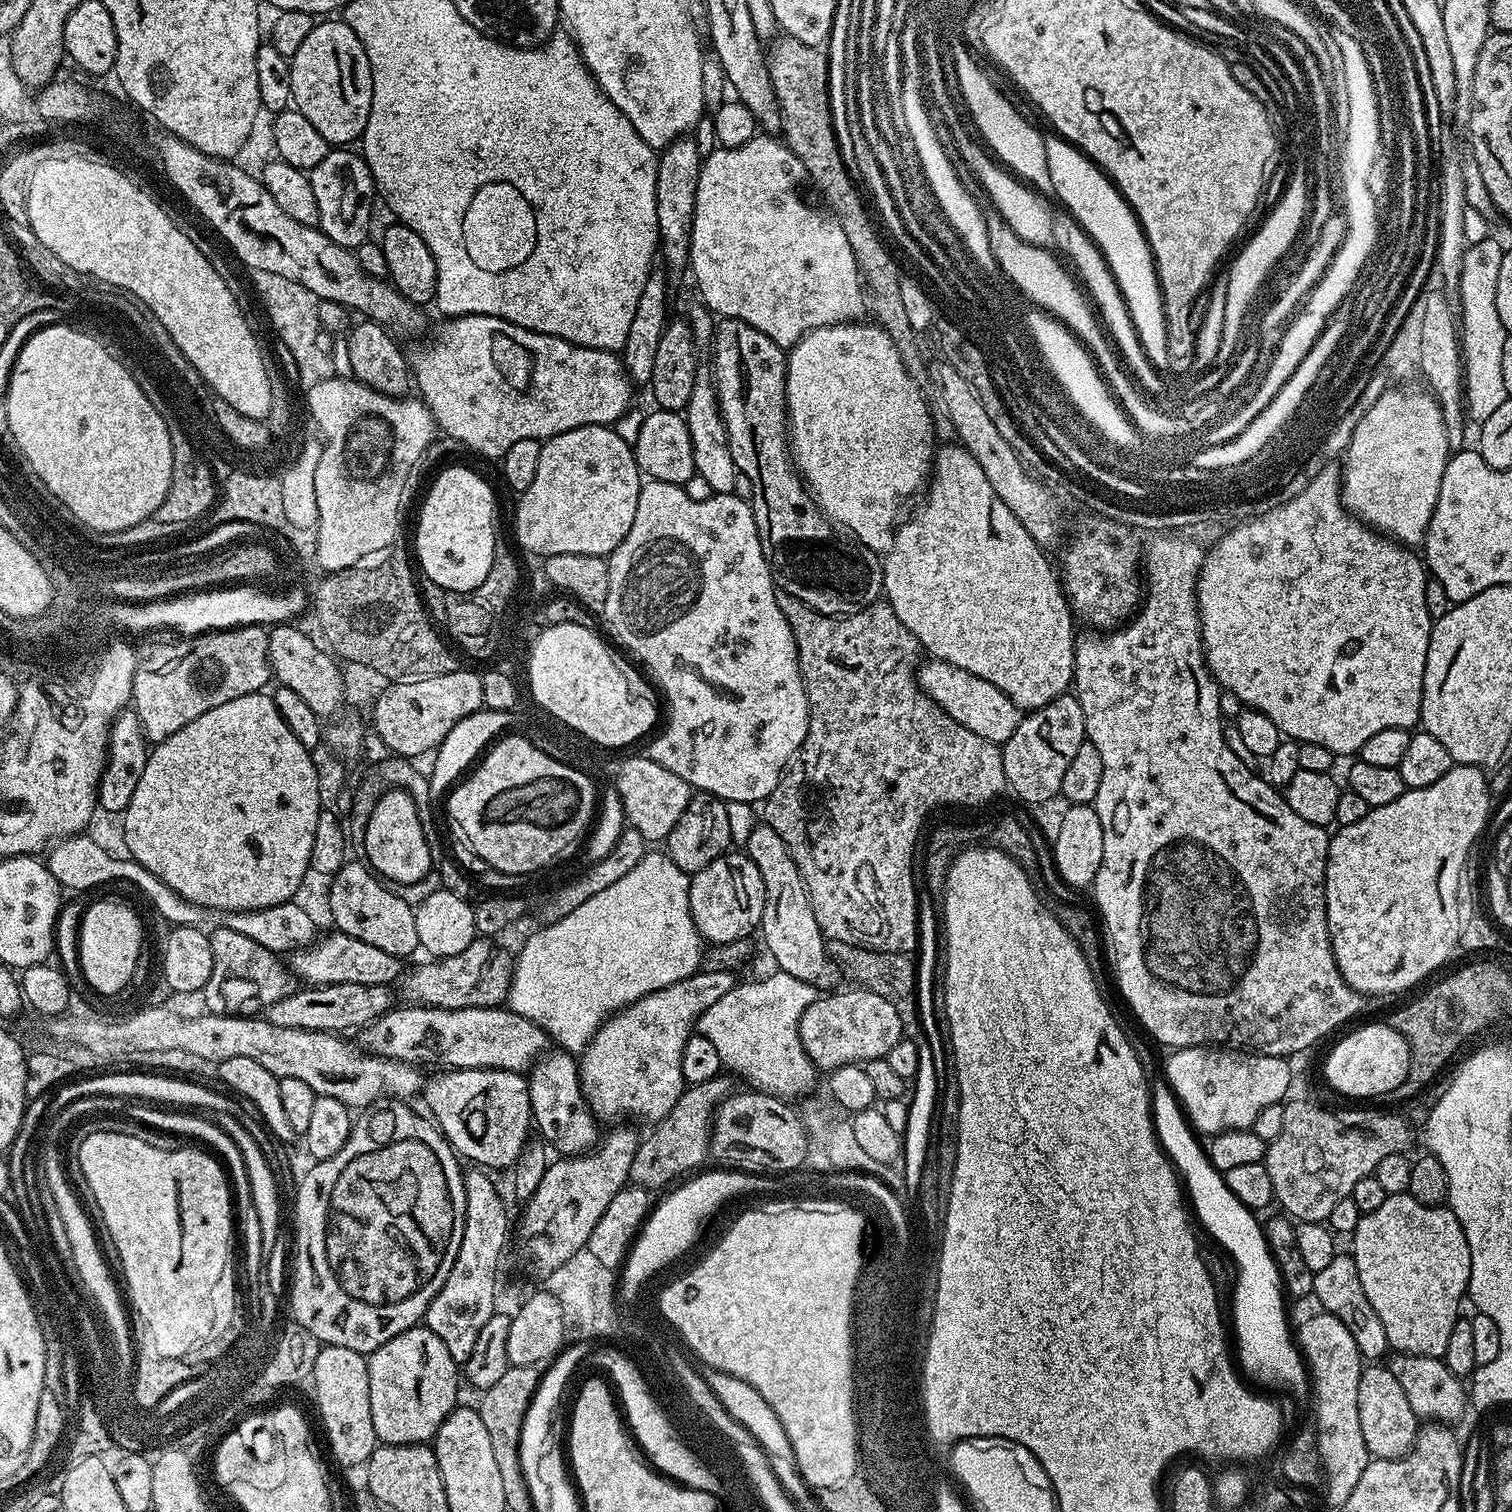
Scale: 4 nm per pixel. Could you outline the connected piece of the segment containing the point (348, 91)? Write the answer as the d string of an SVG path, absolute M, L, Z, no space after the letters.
M324 18L321 22L313 23L306 42L298 49L298 54L290 57L292 65L292 104L296 111L303 114L310 126L326 138L329 146L352 146L361 139L366 130L366 122L370 118L370 106L372 105L372 71L370 70L370 58L366 58L366 50L350 30L350 26L344 24L340 18Z

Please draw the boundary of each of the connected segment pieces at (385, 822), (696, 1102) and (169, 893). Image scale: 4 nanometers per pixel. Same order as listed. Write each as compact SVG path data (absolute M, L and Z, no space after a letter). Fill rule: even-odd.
M401 788L385 793L377 802L366 826L365 846L371 871L392 884L413 884L433 871L434 859L423 836L414 798Z
M724 1078L685 1087L678 1102L674 1102L674 1110L670 1110L670 1114L649 1131L652 1132L649 1136L645 1135L641 1139L638 1150L634 1154L634 1163L630 1165L629 1181L633 1185L649 1190L664 1187L667 1189L673 1183L671 1180L675 1176L684 1178L695 1173L699 1169L696 1167L704 1159L706 1161L709 1159L712 1117L720 1101L729 1095L729 1092L730 1087L728 1088Z
M131 857L127 859L128 876L125 883L136 886L153 904L157 912L169 923L177 927L187 927L202 930L211 934L214 930L230 929L246 938L251 938L258 945L277 954L284 954L297 948L305 948L315 940L318 929L311 919L292 901L280 903L278 906L264 907L252 911L218 911L210 907L198 906L196 903L182 898L170 886L151 874L144 866Z

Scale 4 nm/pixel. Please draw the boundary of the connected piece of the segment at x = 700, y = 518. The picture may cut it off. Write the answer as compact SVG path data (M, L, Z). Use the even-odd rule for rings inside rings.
M645 479L640 485L638 510L634 510L634 526L630 526L630 534L626 534L626 538L607 557L607 561L610 594L606 594L602 619L608 623L609 634L622 647L629 648L652 671L653 678L660 683L660 688L668 699L668 725L665 726L664 733L646 748L648 757L658 762L658 766L666 766L666 770L678 774L678 778L682 778L696 792L708 792L725 802L733 800L751 805L767 800L778 786L790 761L799 752L808 733L808 692L800 677L800 663L790 622L786 622L782 610L778 610L773 568L764 557L751 503L731 494L715 494L704 502L696 502L687 496L679 484Z

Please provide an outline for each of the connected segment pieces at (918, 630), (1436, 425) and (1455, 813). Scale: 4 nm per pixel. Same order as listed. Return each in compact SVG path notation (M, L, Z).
M945 443L935 453L934 476L935 479L931 481L926 492L928 501L921 506L920 513L910 517L905 524L903 521L895 529L892 547L883 561L883 595L886 597L888 605L894 610L894 614L902 622L902 626L906 626L906 630L910 630L914 634L914 638L918 638L920 647L925 653L931 652L928 654L935 659L950 662L962 670L970 670L970 674L978 674L978 678L986 678L986 682L994 682L994 686L998 686L998 690L1002 690L1002 694L1011 698L1021 710L1046 706L1054 698L1065 695L1073 687L1072 672L1076 669L1074 666L1076 636L1074 631L1072 632L1074 617L1072 609L1068 607L1068 597L1064 595L1057 569L1054 567L1053 561L1051 564L1044 557L1047 556L1045 549L1036 544L1034 538L1030 538L1030 534L1026 534L1026 526L1022 526L1022 522L1018 522L1018 518L1014 518L1010 506L1006 506L1006 502L1002 502L1002 498L998 498L998 494L994 494L994 486L990 486L982 466L978 466L975 458L959 443Z
M1397 386L1395 388L1389 388L1386 394L1382 394L1382 398L1378 398L1378 402L1374 402L1374 406L1370 406L1370 410L1366 410L1362 422L1358 422L1358 426L1350 438L1350 446L1345 450L1342 457L1340 499L1344 501L1344 507L1347 508L1357 520L1361 520L1362 523L1368 525L1369 528L1375 528L1377 532L1395 540L1398 544L1420 546L1424 543L1424 536L1428 533L1428 527L1430 526L1430 518L1434 514L1434 506L1438 502L1438 490L1442 490L1442 474L1448 465L1450 451L1447 444L1446 426L1443 422L1439 402L1431 391L1423 388L1423 392L1420 388L1408 387L1409 386Z
M1456 764L1449 772L1442 774L1442 778L1438 778L1438 782L1433 782L1430 786L1407 789L1402 794L1402 798L1394 798L1394 802L1386 802L1386 806L1369 808L1366 818L1354 822L1354 826L1337 827L1336 832L1331 833L1326 858L1326 878L1324 879L1328 929L1332 939L1334 958L1338 962L1338 970L1344 981L1361 996L1365 998L1396 996L1399 992L1414 987L1415 984L1423 985L1429 979L1427 976L1431 972L1439 973L1441 971L1439 968L1451 958L1452 951L1457 951L1461 932L1458 926L1458 880L1459 876L1466 872L1464 863L1468 860L1468 851L1475 846L1484 824L1486 828L1490 820L1488 782L1489 777L1486 775L1485 769L1477 768L1475 764Z

